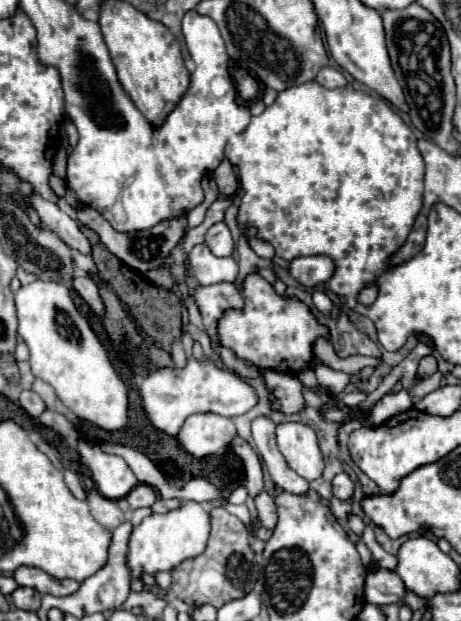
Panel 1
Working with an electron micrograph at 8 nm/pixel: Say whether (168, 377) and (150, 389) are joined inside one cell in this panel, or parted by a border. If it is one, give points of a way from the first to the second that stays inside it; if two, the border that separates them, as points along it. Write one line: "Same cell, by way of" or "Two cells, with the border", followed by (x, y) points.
Same cell, by way of (157, 384)

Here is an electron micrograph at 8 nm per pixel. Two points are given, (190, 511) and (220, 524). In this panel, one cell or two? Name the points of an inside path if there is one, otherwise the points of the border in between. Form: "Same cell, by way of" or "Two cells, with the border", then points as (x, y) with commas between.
Two cells, with the border (172, 571), (183, 560), (200, 556), (207, 549), (210, 536), (210, 506)

